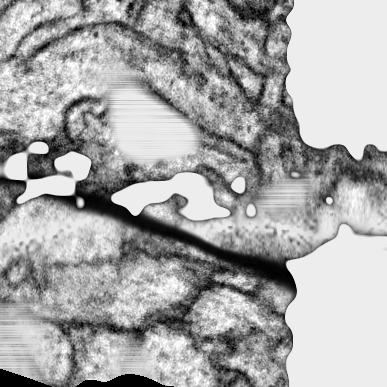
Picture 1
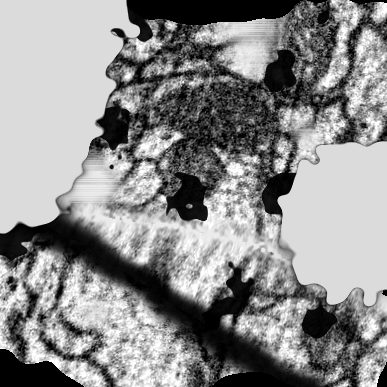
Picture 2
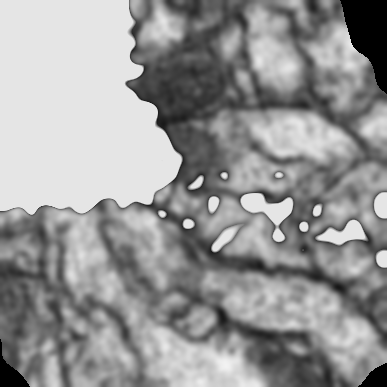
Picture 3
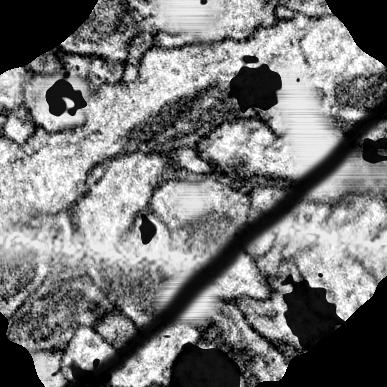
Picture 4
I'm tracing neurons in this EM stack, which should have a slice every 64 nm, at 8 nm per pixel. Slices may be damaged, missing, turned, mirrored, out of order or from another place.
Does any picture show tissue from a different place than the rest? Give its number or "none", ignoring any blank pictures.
none

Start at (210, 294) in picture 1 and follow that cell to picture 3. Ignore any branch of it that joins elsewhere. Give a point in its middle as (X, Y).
(278, 65)

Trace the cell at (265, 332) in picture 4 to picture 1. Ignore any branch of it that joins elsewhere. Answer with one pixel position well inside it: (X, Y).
(101, 371)

